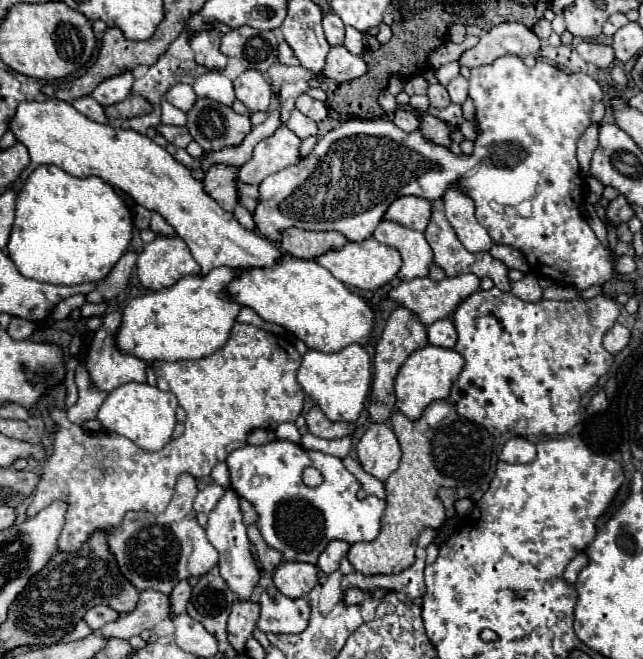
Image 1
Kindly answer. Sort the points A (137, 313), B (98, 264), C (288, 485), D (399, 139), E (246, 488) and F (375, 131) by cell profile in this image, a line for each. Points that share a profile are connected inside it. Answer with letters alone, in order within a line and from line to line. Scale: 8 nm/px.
A
B
C E
D F

